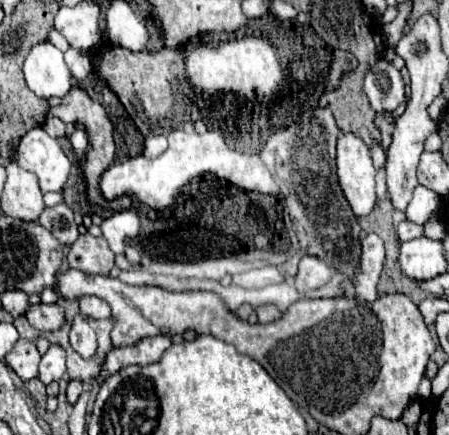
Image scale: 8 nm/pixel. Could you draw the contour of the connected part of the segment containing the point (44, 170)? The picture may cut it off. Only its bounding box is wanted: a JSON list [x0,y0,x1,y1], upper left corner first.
[17,128,71,192]

